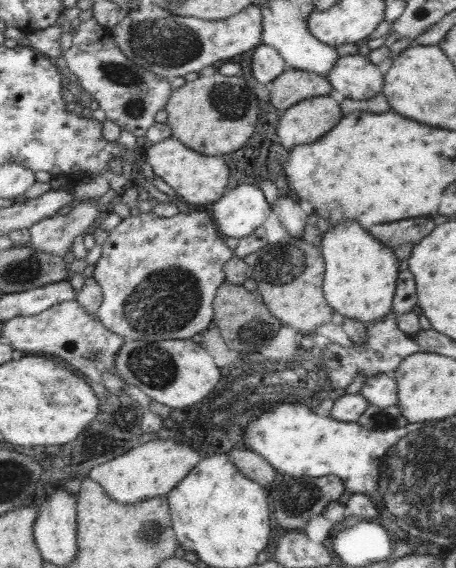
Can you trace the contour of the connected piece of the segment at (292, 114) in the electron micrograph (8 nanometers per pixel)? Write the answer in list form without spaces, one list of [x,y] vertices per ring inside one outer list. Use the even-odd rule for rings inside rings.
[[[330,95],[308,98],[290,106],[280,119],[282,145],[291,150],[294,145],[312,143],[333,129],[342,117],[338,103]]]

